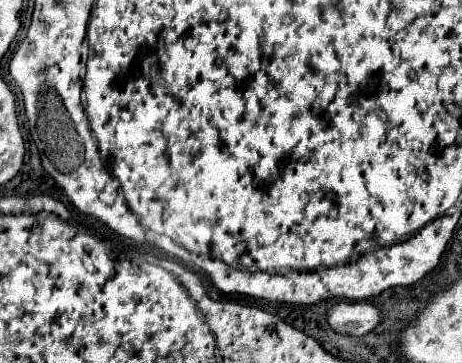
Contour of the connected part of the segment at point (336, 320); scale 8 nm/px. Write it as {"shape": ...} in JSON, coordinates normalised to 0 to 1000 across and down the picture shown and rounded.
{"shape":[[[738,829],[712,857],[712,895],[742,923],[790,923],[807,912],[829,879],[829,862],[807,835]]]}

